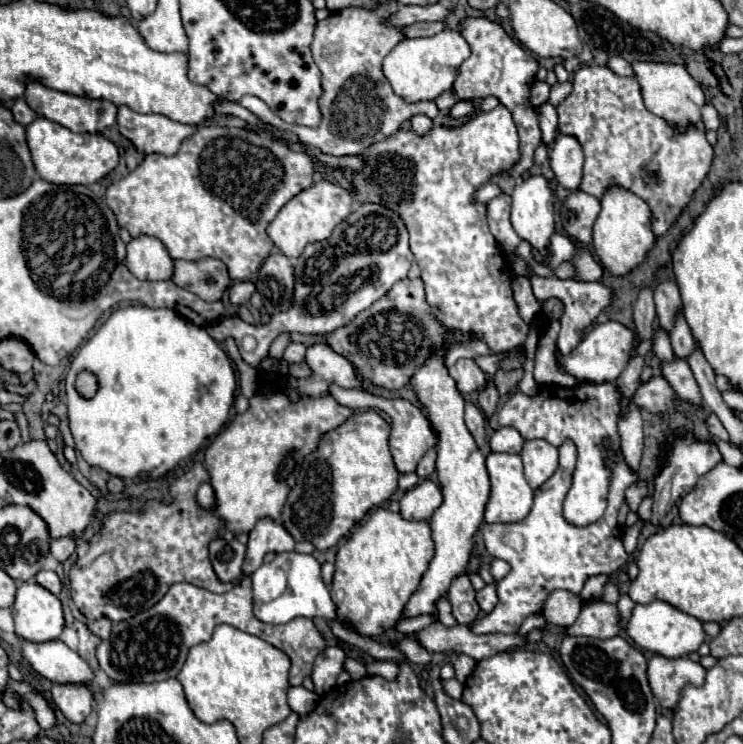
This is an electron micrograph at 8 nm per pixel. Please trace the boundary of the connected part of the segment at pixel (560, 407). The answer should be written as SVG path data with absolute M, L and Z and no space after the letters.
M614 382L602 384L580 384L576 388L562 386L542 386L536 396L512 394L510 400L500 410L498 422L502 426L516 428L524 440L542 438L552 446L560 446L566 438L572 438L578 448L578 464L574 472L572 486L564 498L564 518L574 526L588 526L596 522L606 510L606 496L610 486L610 468L606 466L606 450L602 446L604 438L614 440L614 454L620 448L618 434L618 390Z

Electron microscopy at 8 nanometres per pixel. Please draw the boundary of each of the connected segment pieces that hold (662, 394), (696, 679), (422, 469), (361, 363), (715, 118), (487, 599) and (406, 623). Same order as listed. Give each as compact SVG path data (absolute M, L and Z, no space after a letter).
M650 378L644 382L634 396L634 404L650 412L672 412L676 408L674 392L664 378Z
M656 654L648 662L648 680L660 706L674 710L674 706L678 706L682 686L702 686L702 682L706 682L706 668L690 658L668 660Z
M432 448L432 450L428 450L428 452L424 454L424 458L418 462L416 474L418 474L418 478L428 478L434 470L436 470L436 450Z
M422 278L398 280L386 296L382 296L374 306L366 308L354 322L326 334L324 342L336 354L342 354L358 370L358 374L374 386L388 390L402 390L410 384L418 368L422 368L436 350L452 348L456 344L466 344L472 338L480 338L474 332L446 330L434 314L434 306L426 302Z
M706 104L702 108L702 120L704 120L706 130L718 130L718 126L720 126L720 114L712 104Z
M496 582L486 584L482 590L478 590L476 596L478 596L480 608L482 608L484 612L490 612L490 610L496 606L496 602L498 602L498 596L496 596Z
M416 616L416 618L402 618L398 624L396 624L396 630L400 634L412 634L412 632L418 632L422 626L430 626L436 618L434 616Z

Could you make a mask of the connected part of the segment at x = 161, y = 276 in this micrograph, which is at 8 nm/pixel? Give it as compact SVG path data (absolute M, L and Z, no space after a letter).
M150 236L130 240L126 266L138 280L170 280L174 274L174 260L166 246Z

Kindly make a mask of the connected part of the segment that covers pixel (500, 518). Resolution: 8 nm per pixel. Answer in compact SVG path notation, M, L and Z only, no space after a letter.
M490 452L488 458L486 458L486 466L488 466L488 474L490 474L492 492L490 492L490 500L486 504L484 520L488 524L490 522L502 522L502 524L522 522L530 514L534 490L530 488L530 484L526 482L526 478L522 474L522 458L520 458L520 454Z

